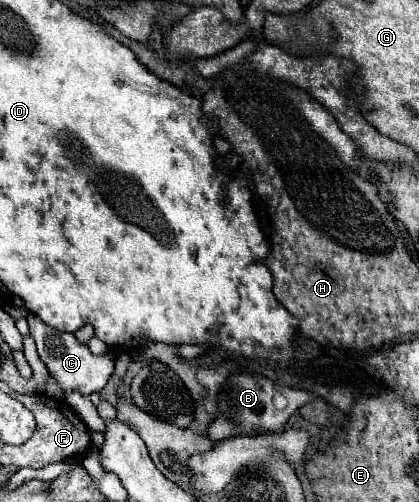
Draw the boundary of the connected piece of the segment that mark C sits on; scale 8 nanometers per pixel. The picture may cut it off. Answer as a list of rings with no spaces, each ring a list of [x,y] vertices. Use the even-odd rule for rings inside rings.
[[[28,315],[26,319],[28,319],[30,335],[36,341],[40,359],[46,363],[48,373],[60,383],[64,393],[76,389],[82,395],[90,395],[90,393],[96,393],[96,391],[104,389],[106,381],[110,379],[110,375],[114,371],[114,361],[116,361],[114,353],[106,351],[104,355],[92,355],[88,345],[80,343],[72,333],[60,333],[60,331],[52,329],[46,323],[42,323],[36,315]]]

